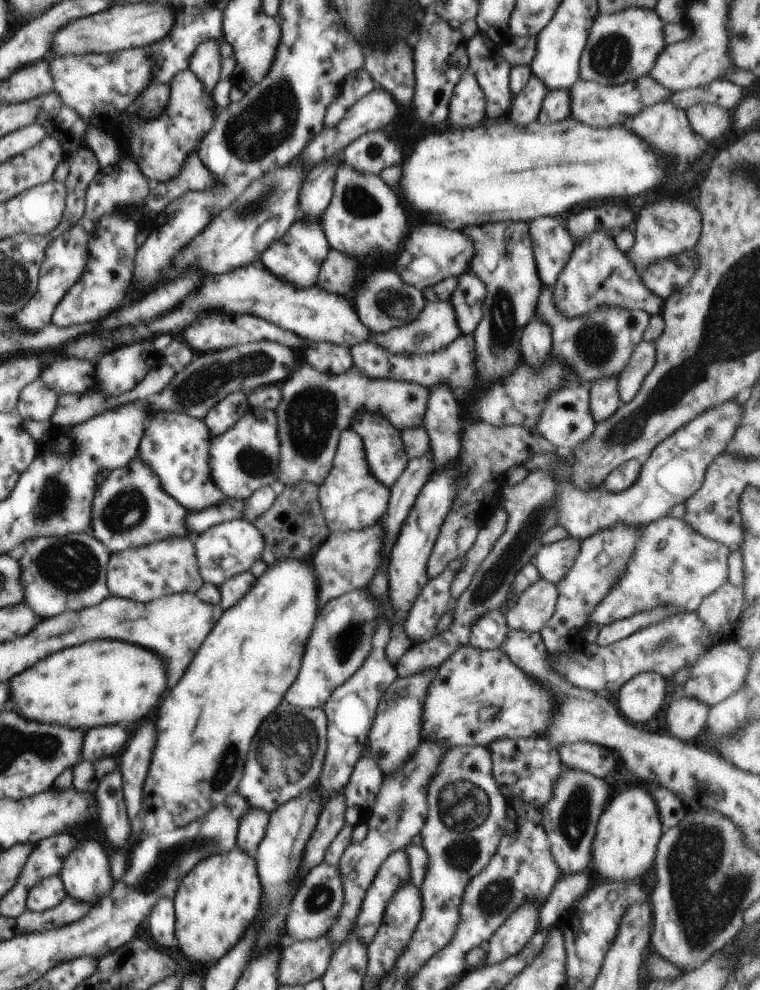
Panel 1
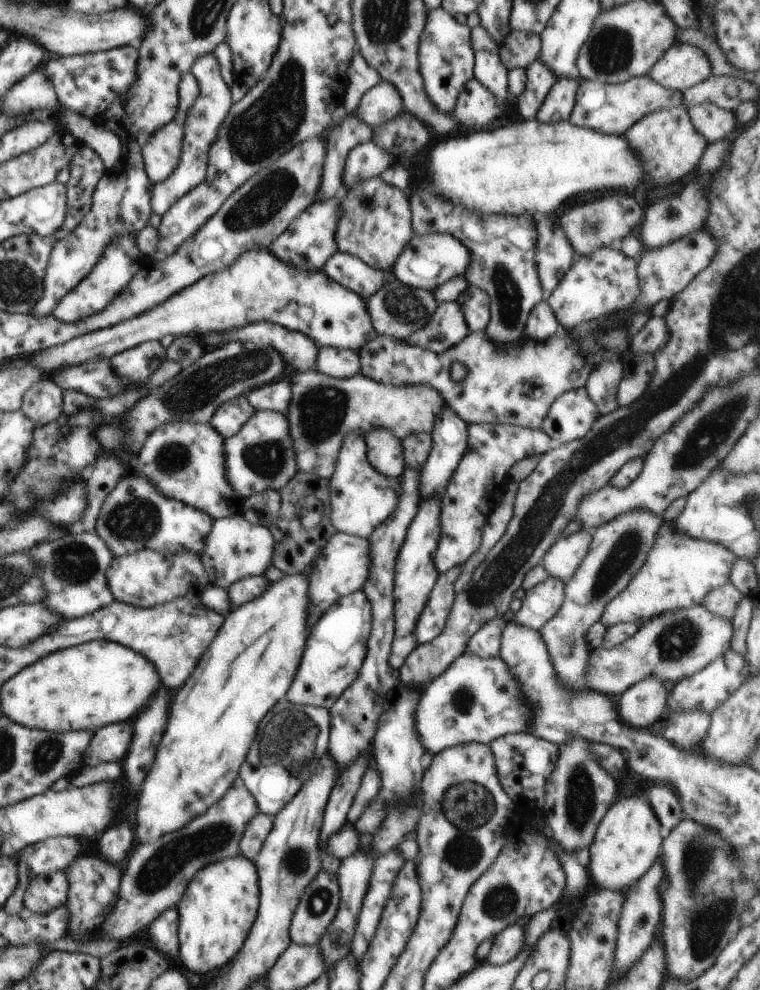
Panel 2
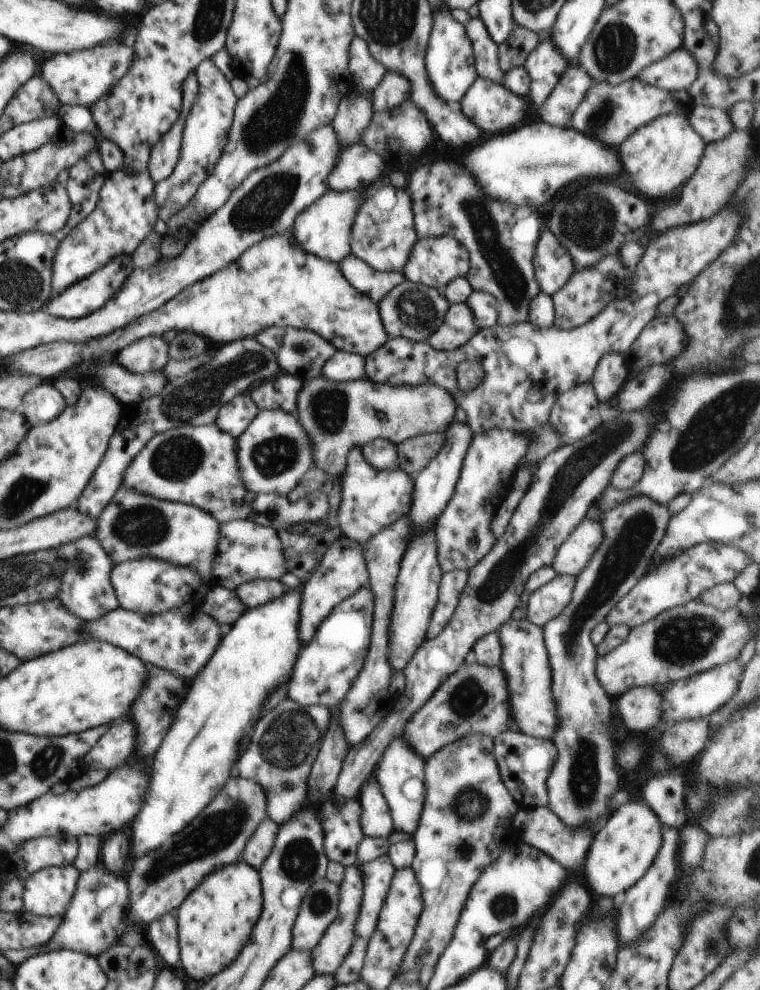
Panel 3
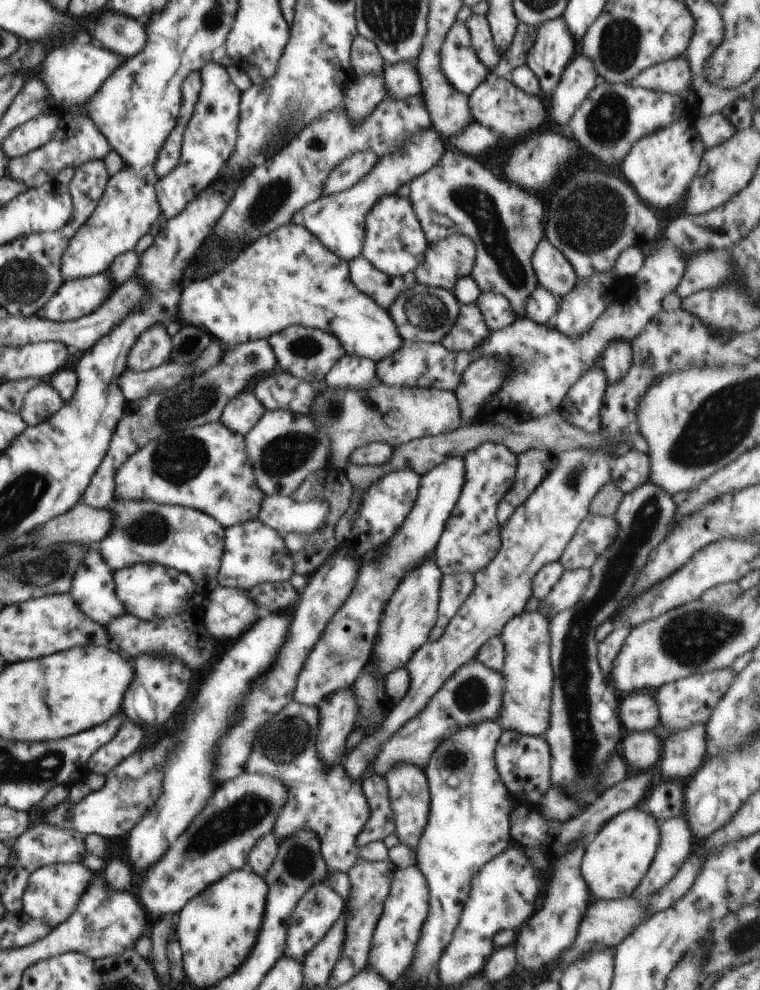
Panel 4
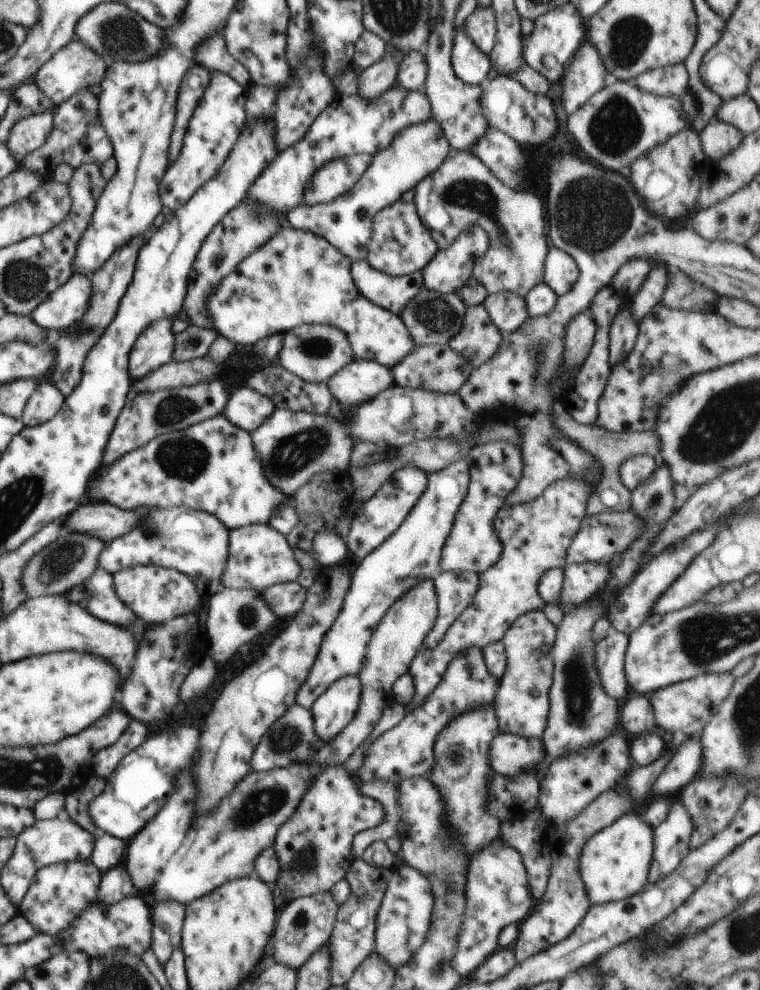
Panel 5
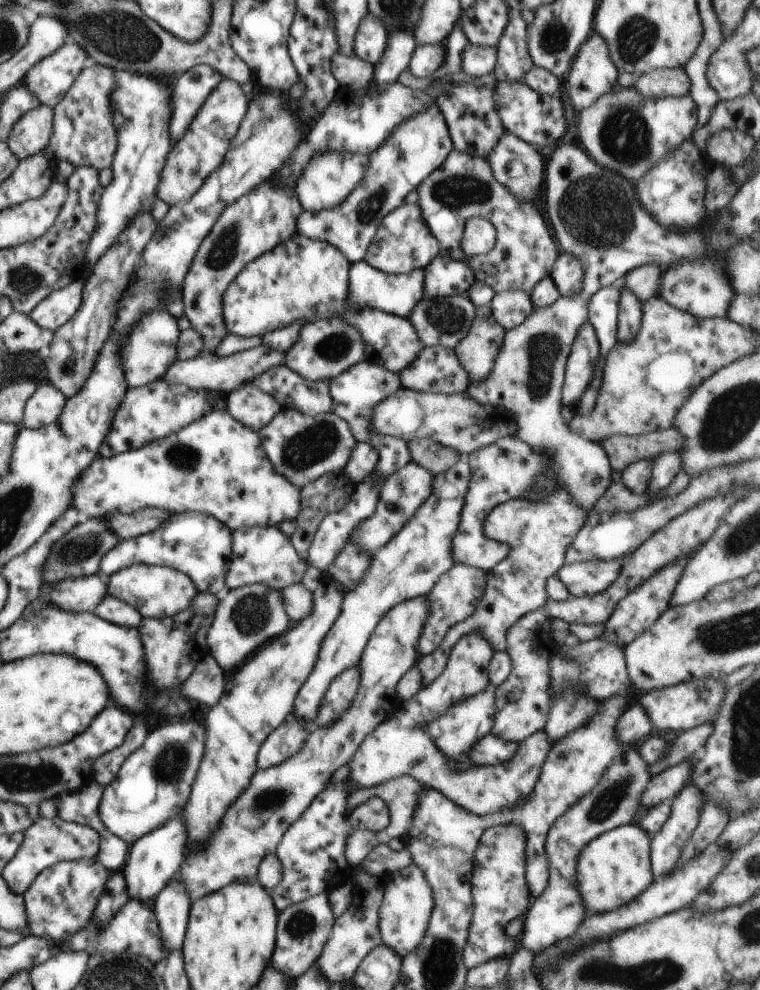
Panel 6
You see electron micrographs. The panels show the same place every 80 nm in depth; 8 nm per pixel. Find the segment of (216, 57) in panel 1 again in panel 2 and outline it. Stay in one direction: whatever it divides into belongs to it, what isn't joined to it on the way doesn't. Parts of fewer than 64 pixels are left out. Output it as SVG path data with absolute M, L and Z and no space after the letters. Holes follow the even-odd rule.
M213 53L200 57L196 64L192 66L191 73L196 77L199 84L200 94L189 108L187 120L184 123L184 136L182 150L178 166L174 172L162 181L162 184L154 186L152 192L152 210L156 214L164 214L178 198L182 198L186 192L196 188L207 177L207 166L209 163L209 149L217 139L220 127L223 126L224 119L231 111L234 100L229 87L221 75L218 62Z

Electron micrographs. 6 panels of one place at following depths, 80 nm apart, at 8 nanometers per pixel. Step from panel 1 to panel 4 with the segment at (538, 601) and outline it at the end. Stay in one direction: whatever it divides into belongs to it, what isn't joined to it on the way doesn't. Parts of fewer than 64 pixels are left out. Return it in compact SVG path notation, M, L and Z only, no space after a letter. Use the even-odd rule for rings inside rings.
M590 568L564 570L560 580L552 588L551 594L542 601L542 607L537 611L550 620L552 615L548 614L549 611L556 616L565 608L575 605L582 598L584 589L591 581L592 575Z

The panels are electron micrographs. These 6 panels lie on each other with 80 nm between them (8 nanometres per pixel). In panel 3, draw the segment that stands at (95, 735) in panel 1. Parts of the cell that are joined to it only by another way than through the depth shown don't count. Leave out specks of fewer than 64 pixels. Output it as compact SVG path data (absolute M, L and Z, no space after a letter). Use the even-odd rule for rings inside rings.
M122 722L120 726L112 726L86 756L90 768L110 770L116 768L132 756L136 746L136 728L132 722Z

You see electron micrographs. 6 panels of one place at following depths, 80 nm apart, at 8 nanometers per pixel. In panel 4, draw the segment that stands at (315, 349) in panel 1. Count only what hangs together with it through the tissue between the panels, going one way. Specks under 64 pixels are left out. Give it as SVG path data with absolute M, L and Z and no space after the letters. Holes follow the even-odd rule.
M346 354L327 372L324 386L370 391L370 388L376 386L376 378L376 363L372 359Z

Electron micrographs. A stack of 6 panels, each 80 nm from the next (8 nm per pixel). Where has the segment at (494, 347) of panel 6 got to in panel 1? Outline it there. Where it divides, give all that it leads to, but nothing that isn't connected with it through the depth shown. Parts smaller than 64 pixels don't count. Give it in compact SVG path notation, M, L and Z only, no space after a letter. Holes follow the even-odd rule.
M450 301L427 303L420 316L403 327L393 328L386 333L371 334L376 342L391 353L435 353L444 350L462 334L457 323L455 308Z

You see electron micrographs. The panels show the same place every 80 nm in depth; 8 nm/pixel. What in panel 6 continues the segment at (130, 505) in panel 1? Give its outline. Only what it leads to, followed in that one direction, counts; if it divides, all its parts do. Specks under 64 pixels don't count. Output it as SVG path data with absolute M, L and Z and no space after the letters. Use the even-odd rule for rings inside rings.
M186 511L175 513L162 528L119 543L107 552L100 561L99 573L105 579L111 574L133 564L160 565L172 567L192 579L199 592L222 594L226 588L225 578L232 556L232 530L213 516Z

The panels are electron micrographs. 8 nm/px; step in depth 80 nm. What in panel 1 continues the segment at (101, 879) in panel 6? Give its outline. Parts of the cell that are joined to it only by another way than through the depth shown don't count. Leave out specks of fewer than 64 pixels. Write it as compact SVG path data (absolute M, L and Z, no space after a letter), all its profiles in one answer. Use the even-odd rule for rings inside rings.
M54 875L40 880L28 891L26 906L28 911L41 914L58 906L66 895L67 892L64 890L60 875Z

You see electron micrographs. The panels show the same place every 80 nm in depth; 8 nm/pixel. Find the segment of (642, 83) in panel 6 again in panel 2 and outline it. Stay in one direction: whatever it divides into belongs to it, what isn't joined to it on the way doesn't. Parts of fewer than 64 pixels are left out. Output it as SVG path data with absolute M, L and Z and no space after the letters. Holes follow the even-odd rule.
M674 43L647 74L666 90L683 92L712 75L710 61L700 48Z

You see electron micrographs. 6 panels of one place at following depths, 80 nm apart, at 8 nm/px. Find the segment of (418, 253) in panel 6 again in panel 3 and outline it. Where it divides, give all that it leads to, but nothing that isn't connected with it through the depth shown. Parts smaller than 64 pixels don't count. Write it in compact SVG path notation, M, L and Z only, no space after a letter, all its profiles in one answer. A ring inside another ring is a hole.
M386 177L366 186L364 204L355 216L351 232L351 254L361 258L374 270L398 272L412 256L418 235L414 226L414 213L409 194L396 188Z

